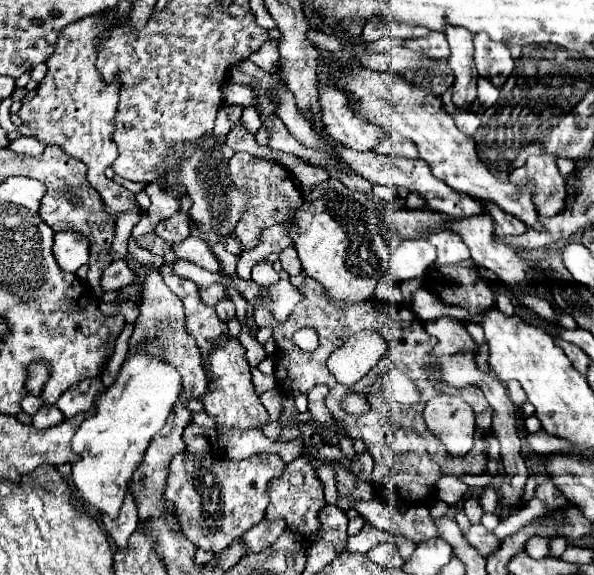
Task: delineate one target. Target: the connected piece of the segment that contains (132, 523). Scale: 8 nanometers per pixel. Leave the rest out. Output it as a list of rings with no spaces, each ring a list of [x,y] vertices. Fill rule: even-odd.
[[[128,492],[126,502],[120,508],[120,516],[114,520],[108,520],[108,516],[102,518],[106,532],[112,536],[112,540],[116,542],[118,548],[126,548],[128,538],[134,534],[134,530],[138,528],[138,512],[136,512],[136,504],[132,500],[132,494]]]

